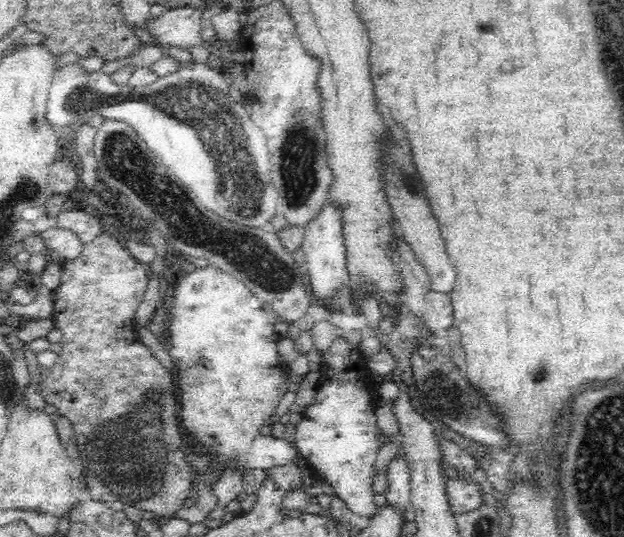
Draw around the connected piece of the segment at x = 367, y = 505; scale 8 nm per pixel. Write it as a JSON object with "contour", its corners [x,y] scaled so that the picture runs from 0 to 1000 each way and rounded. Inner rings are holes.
{"contour":[[[537,629],[530,644],[516,661],[516,687],[513,717],[502,752],[490,760],[484,784],[474,790],[474,818],[470,831],[476,834],[478,847],[492,862],[500,885],[521,894],[534,907],[540,924],[558,940],[558,946],[575,961],[595,965],[607,946],[599,935],[596,914],[596,890],[599,866],[609,838],[607,795],[601,760],[611,749],[604,734],[604,717],[591,696],[587,669],[574,644],[566,644],[556,629]]]}

